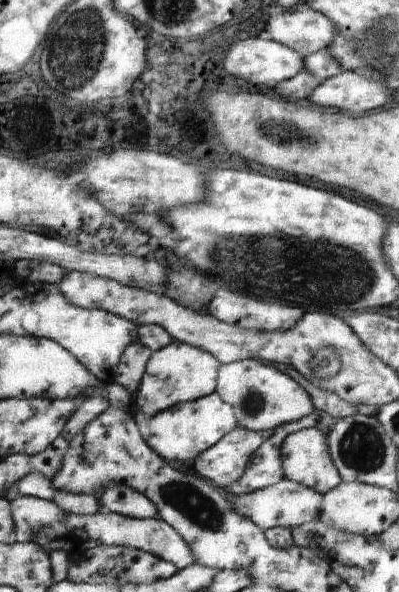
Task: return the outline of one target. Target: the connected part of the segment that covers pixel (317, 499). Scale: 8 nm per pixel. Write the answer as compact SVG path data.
M285 477L265 489L234 496L233 499L235 510L247 519L253 520L257 527L264 529L266 532L275 526L292 529L299 527L301 524L309 523L315 519L315 516L319 517L319 513L323 509L323 495L305 484L294 482Z

